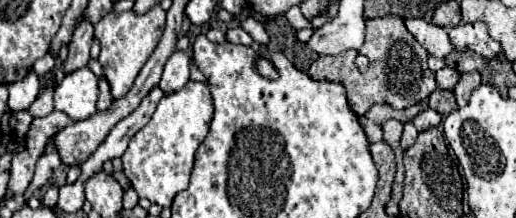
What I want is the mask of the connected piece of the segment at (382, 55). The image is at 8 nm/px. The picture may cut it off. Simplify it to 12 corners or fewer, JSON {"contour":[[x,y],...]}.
{"contour":[[401,17],[365,21],[355,51],[321,55],[317,81],[339,81],[355,115],[375,103],[407,109],[427,99],[429,53]]}

